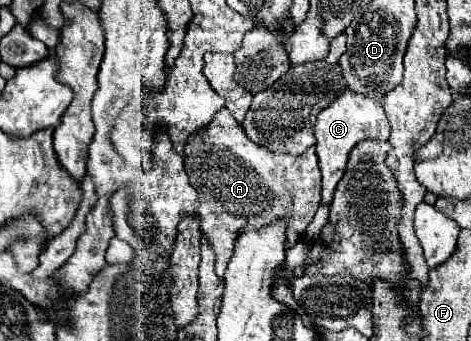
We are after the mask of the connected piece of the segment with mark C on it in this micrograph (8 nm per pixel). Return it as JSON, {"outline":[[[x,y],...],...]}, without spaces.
{"outline":[[[342,89],[342,93],[338,93],[338,97],[318,115],[318,121],[314,125],[314,135],[316,135],[316,155],[318,155],[318,163],[322,171],[322,201],[320,203],[328,205],[334,197],[334,189],[338,181],[344,175],[350,149],[354,149],[354,145],[358,145],[360,141],[366,141],[368,137],[386,141],[390,135],[390,123],[380,103],[364,95],[356,95],[350,89]]]}

